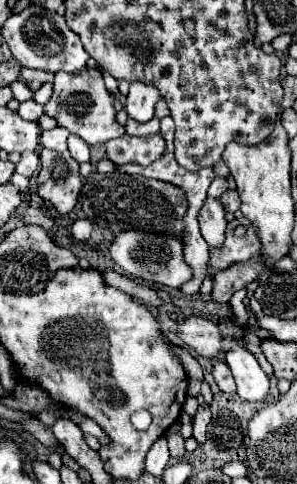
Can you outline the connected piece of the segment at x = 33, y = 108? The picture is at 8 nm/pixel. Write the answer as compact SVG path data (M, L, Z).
M29 99L29 101L21 103L21 107L19 107L17 113L19 113L23 119L27 119L27 121L37 121L37 119L43 115L43 105L39 105L39 103L35 103L33 99Z

